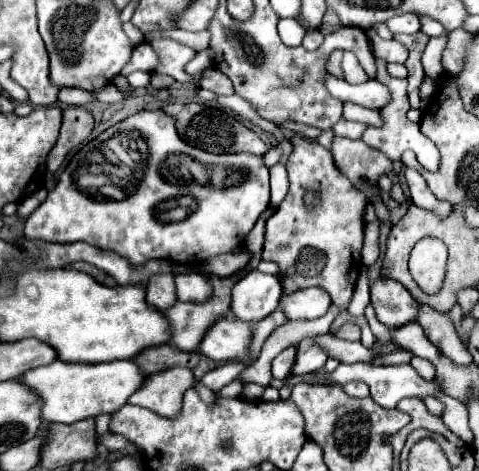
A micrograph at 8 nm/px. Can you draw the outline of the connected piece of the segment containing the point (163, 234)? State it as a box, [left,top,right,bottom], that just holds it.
[17,110,269,266]

